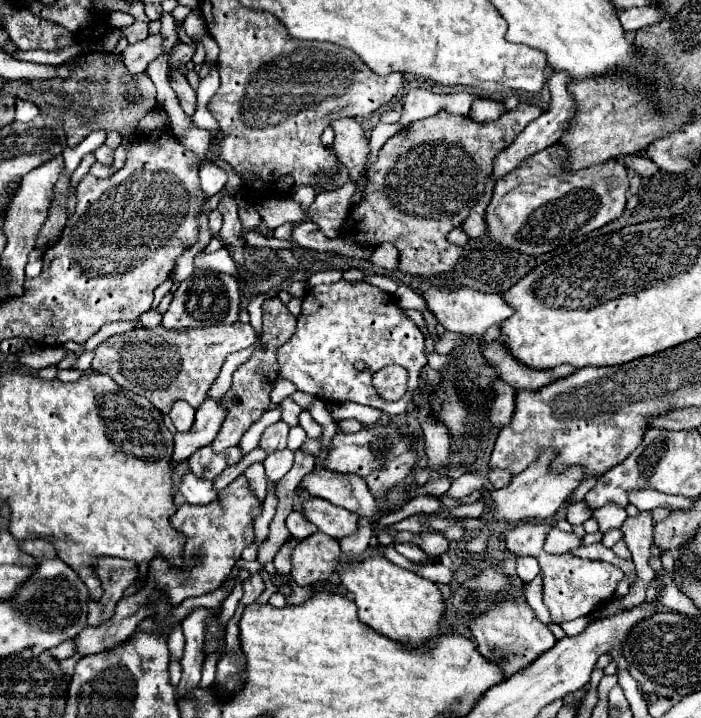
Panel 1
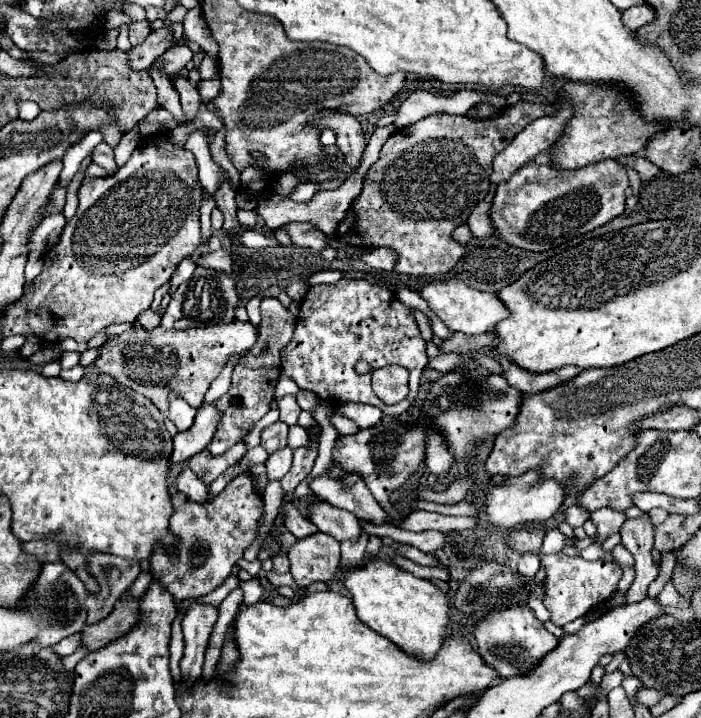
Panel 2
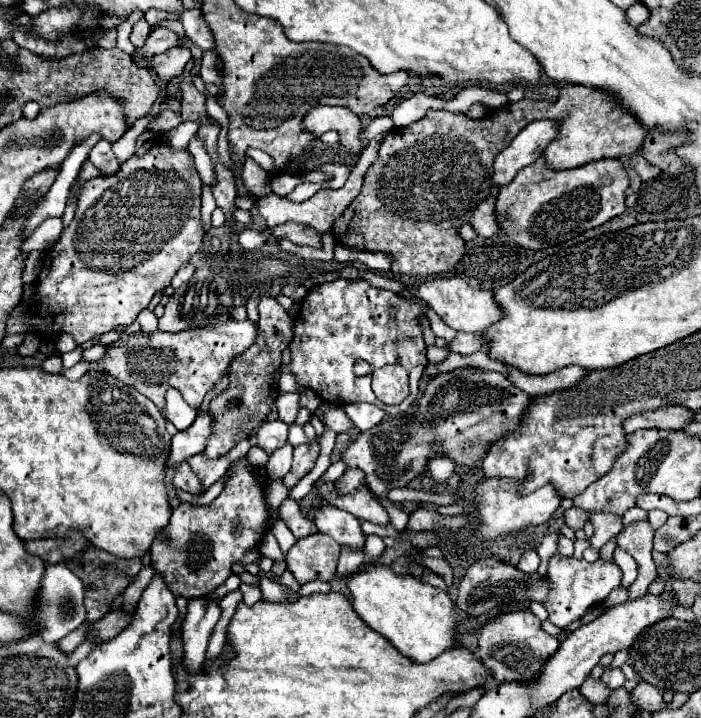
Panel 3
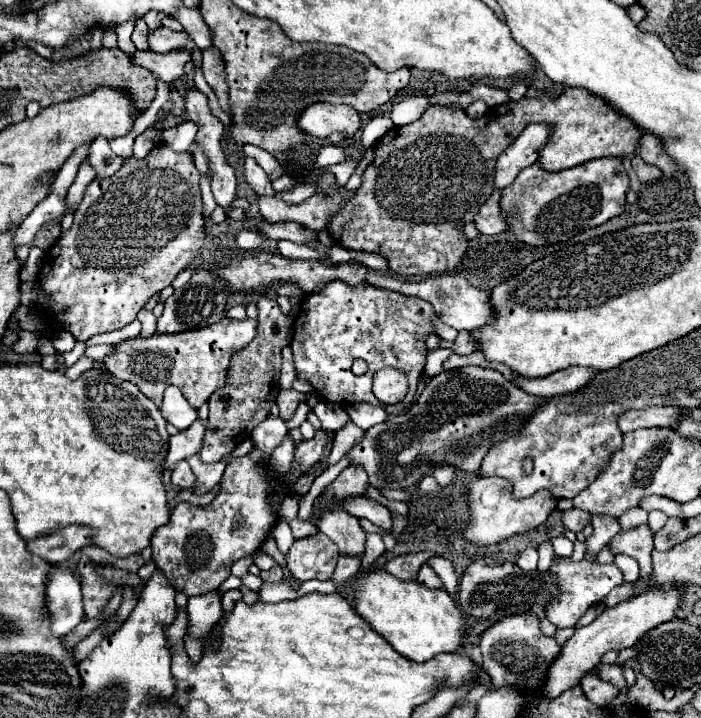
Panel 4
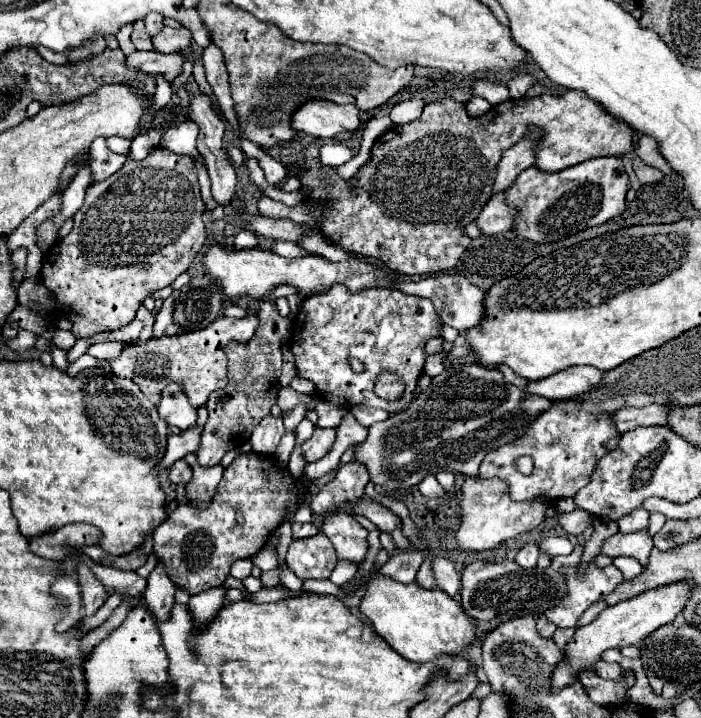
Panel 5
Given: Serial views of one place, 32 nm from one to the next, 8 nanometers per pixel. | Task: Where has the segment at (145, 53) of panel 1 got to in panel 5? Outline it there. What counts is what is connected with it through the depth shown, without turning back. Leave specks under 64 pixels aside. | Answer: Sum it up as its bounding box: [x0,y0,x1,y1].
[152,26,192,54]

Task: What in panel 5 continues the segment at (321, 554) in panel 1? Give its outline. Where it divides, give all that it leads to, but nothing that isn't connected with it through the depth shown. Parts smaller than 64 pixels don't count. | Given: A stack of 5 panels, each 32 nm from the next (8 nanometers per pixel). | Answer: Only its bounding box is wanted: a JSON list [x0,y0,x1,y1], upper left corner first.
[286,534,338,580]

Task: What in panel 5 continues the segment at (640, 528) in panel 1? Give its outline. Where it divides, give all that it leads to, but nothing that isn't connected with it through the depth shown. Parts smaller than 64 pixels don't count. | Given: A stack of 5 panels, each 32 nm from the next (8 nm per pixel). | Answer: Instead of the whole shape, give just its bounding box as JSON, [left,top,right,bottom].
[600,532,654,566]

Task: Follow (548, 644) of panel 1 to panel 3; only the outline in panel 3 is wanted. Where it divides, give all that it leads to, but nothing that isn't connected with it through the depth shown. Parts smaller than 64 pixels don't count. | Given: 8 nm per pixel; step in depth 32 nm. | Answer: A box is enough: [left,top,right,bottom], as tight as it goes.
[478,610,560,684]

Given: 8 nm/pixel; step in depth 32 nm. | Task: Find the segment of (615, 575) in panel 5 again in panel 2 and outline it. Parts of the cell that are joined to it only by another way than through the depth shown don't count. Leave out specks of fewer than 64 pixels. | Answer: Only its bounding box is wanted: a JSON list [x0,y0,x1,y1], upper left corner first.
[540,554,622,626]

